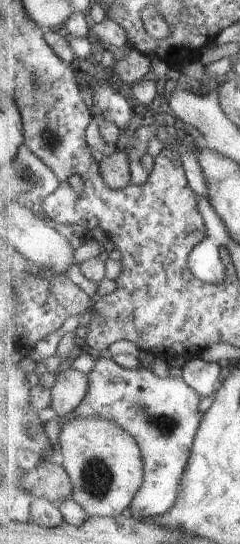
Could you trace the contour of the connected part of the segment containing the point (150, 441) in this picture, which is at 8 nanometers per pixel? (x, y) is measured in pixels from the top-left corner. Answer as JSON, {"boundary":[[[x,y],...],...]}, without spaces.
{"boundary":[[[101,357],[95,359],[93,369],[87,373],[90,377],[90,390],[87,397],[83,398],[81,405],[70,411],[67,415],[57,417],[60,425],[67,424],[76,418],[81,420],[102,416],[108,417],[122,428],[125,428],[139,444],[144,457],[144,483],[139,493],[135,496],[130,507],[130,513],[135,516],[155,516],[166,514],[176,505],[176,499],[180,497],[180,487],[183,483],[185,470],[192,454],[192,447],[196,433],[200,428],[204,413],[201,413],[201,394],[193,389],[182,376],[170,375],[158,376],[153,370],[141,369],[130,370],[121,367],[113,358]]]}

